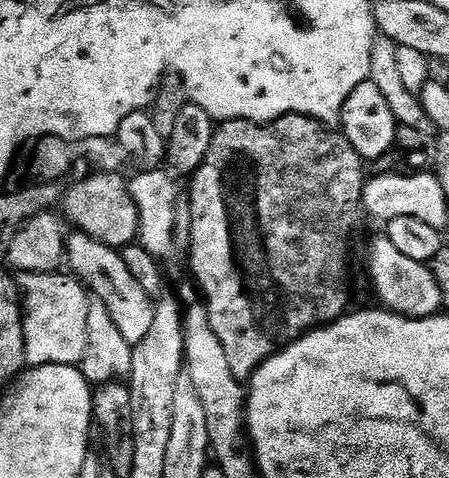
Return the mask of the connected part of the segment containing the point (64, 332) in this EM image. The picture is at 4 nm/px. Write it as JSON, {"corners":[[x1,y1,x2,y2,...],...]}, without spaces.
{"corners":[[73,273,22,274,20,290,24,295,24,340,26,360,31,367,70,365,77,367,88,344,88,308,92,298,87,287]]}

